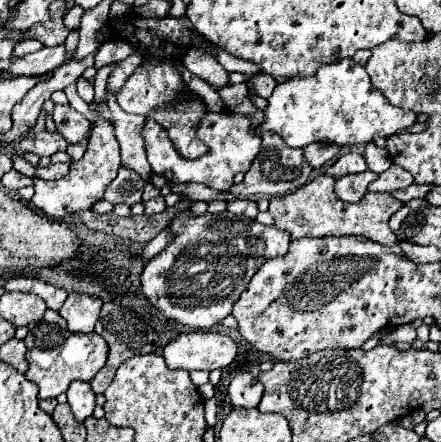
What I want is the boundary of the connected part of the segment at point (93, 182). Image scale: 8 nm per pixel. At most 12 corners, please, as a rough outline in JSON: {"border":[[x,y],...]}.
{"border":[[110,121],[92,125],[66,177],[34,179],[32,205],[54,219],[90,209],[120,169]]}

